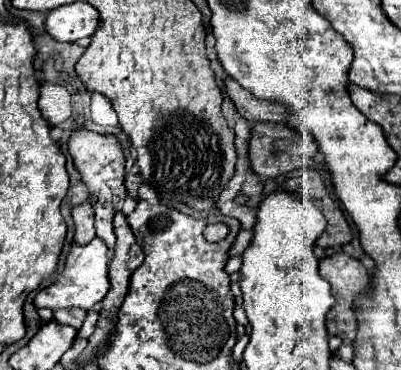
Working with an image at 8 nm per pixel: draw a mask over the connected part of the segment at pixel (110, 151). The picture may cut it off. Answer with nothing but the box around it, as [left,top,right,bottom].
[69,129,127,255]

